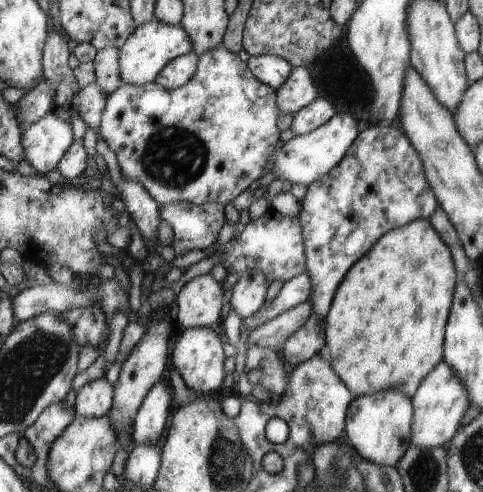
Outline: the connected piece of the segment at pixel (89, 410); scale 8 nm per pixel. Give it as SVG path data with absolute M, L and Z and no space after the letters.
M102 377L86 382L78 390L74 408L84 417L102 417L111 411L114 402L115 386Z

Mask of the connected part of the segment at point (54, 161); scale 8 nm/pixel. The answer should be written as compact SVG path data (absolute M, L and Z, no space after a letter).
M47 113L24 132L23 147L27 160L38 172L55 176L58 162L73 144L70 120Z

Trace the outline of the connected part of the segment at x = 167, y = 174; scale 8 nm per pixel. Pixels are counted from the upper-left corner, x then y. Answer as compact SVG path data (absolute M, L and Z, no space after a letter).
M221 43L219 46L200 56L198 72L191 81L183 86L176 89L167 89L153 81L142 85L125 83L124 86L120 86L120 88L114 90L106 98L98 134L106 140L111 150L116 153L122 173L131 178L138 179L147 188L147 191L161 208L164 204L176 202L188 202L194 205L218 202L226 206L230 202L232 203L232 200L237 198L240 192L244 192L256 178L262 176L264 164L268 162L270 154L274 152L276 142L280 140L280 128L278 128L278 116L280 114L278 112L281 112L281 110L279 104L276 104L276 89L266 83L262 83L251 70L249 64L242 62L238 53L235 53Z

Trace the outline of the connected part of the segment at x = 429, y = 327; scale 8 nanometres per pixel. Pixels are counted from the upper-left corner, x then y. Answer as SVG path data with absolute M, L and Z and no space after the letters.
M422 218L385 233L371 251L348 270L325 317L327 344L324 350L354 397L387 387L404 391L408 396L416 393L427 375L443 361L447 323L458 282L448 244L438 236L431 220Z

